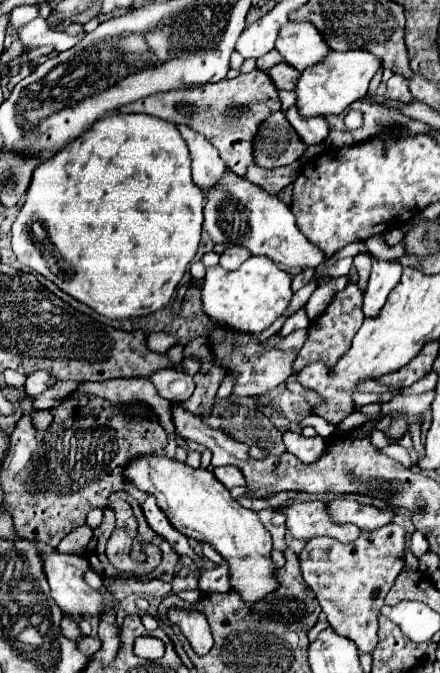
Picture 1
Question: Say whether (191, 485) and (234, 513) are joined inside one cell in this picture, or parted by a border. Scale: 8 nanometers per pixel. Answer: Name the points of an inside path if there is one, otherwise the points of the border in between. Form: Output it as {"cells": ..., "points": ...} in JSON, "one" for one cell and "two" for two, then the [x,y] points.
{"cells":"one","points":[[205,511]]}

